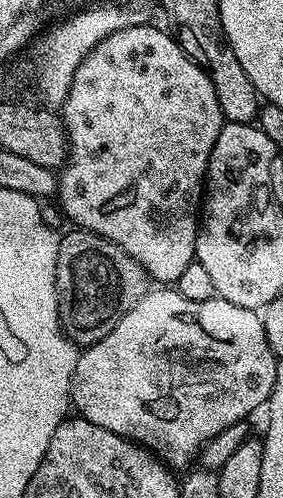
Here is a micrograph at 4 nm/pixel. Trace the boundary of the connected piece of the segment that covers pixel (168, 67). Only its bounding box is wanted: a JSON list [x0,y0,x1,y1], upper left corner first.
[57,24,223,284]

